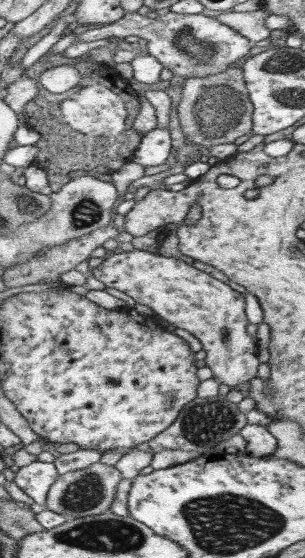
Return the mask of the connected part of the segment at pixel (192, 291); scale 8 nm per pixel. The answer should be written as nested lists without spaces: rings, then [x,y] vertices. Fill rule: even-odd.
[[[138,249],[105,256],[102,263],[92,269],[91,274],[105,287],[118,290],[128,295],[135,303],[147,306],[152,310],[154,318],[163,319],[197,338],[202,345],[201,348],[206,352],[205,366],[210,368],[212,378],[217,378],[218,382],[226,384],[229,388],[235,388],[237,384],[256,377],[256,368],[259,364],[256,355],[259,350],[253,336],[246,333],[248,320],[244,315],[244,298],[238,292],[234,292],[229,285],[206,272],[197,270],[190,263]]]

